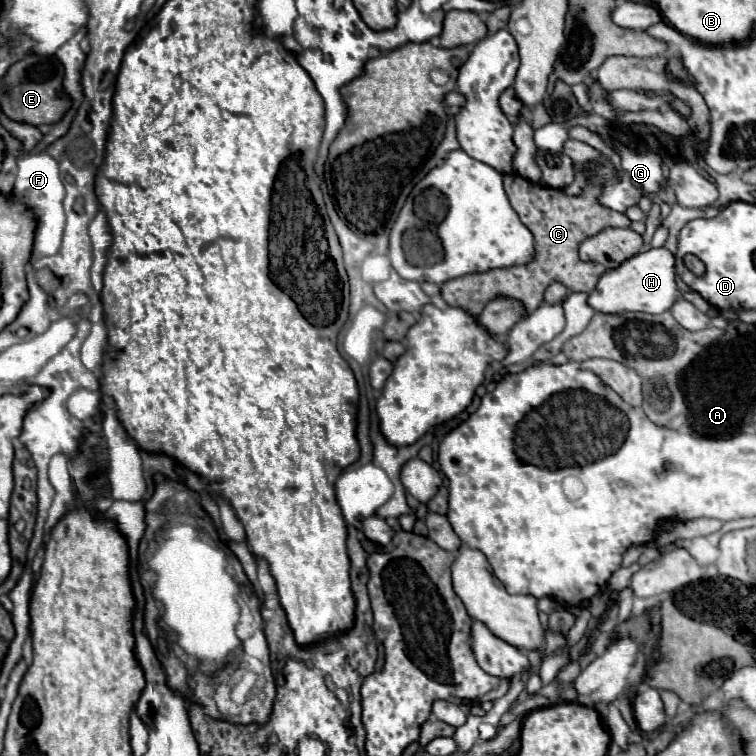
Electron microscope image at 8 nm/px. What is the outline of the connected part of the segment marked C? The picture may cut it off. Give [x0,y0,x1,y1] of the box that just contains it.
[440,172,632,316]

